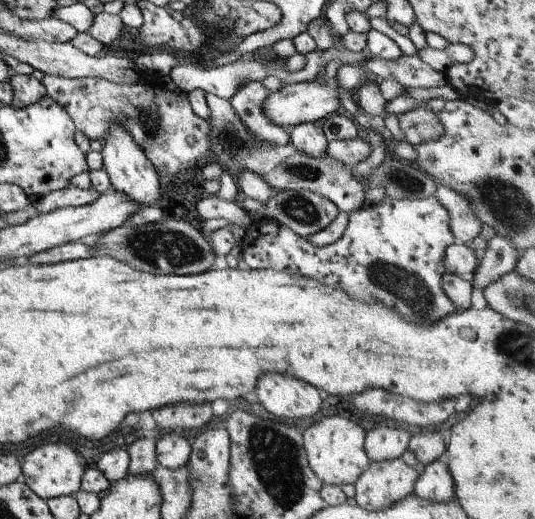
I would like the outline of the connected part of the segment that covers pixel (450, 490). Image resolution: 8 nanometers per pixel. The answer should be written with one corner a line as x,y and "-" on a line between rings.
444,458
424,466
413,487
414,495
425,500
445,502
455,495
454,484

